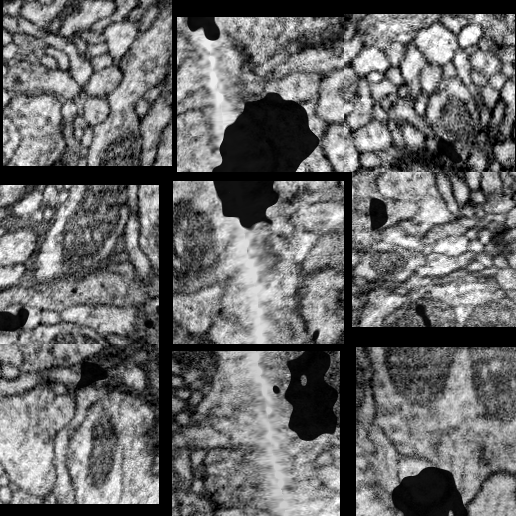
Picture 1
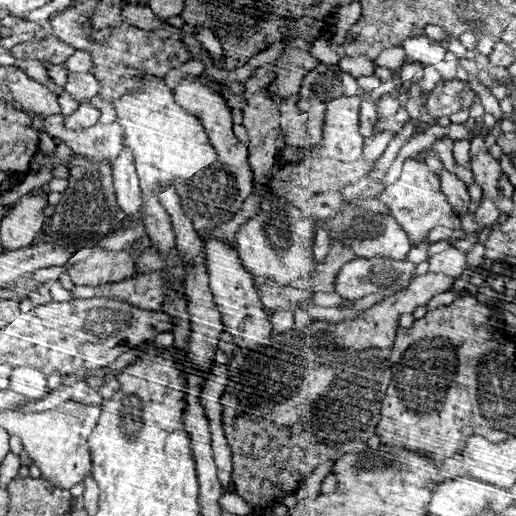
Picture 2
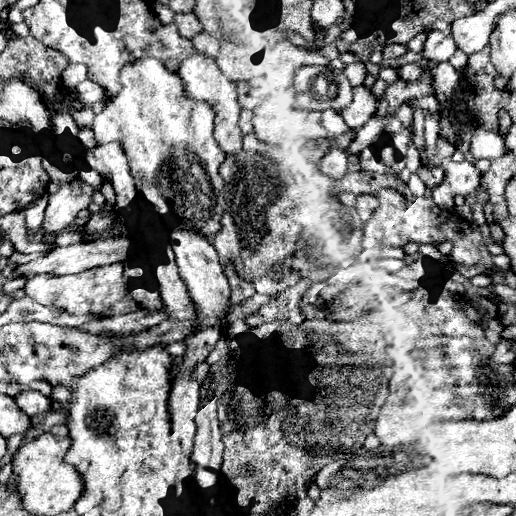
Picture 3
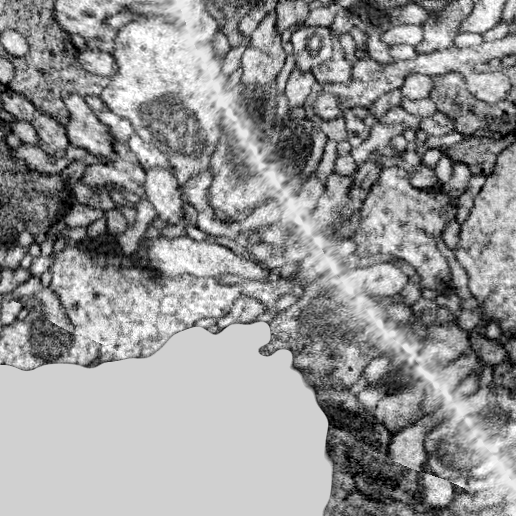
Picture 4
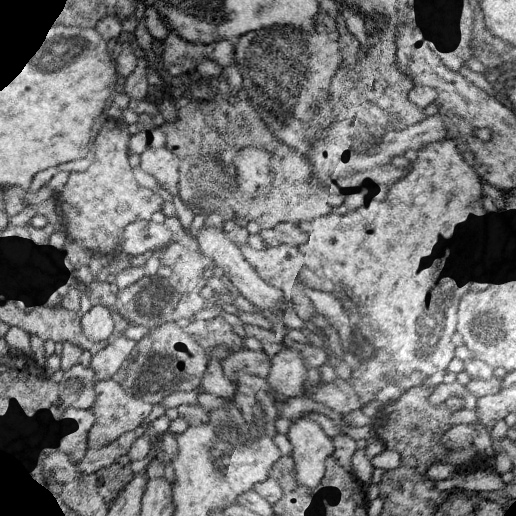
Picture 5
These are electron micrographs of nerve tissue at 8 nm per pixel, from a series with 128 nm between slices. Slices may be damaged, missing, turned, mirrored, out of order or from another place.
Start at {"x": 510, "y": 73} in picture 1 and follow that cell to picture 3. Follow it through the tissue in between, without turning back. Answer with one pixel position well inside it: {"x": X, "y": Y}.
{"x": 508, "y": 42}

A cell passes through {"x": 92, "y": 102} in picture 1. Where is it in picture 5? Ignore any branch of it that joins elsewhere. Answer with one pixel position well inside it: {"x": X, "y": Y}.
{"x": 218, "y": 473}

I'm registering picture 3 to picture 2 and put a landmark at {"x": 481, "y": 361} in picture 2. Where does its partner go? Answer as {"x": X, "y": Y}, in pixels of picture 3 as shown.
{"x": 465, "y": 346}

